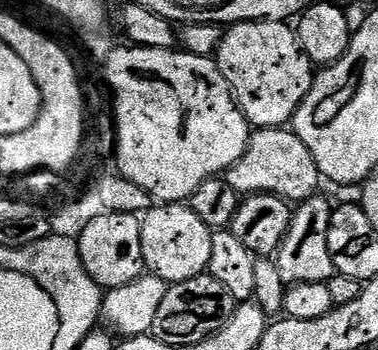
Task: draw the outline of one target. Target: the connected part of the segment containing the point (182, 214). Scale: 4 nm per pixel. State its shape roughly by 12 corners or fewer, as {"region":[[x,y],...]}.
{"region":[[187,204],[141,218],[145,270],[206,273],[214,231]]}

